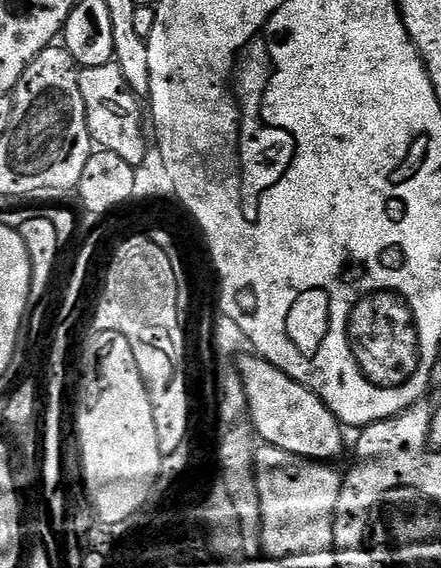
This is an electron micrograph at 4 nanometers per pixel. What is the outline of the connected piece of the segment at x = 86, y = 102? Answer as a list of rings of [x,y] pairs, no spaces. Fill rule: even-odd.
[[[109,61],[103,67],[87,67],[81,69],[77,74],[79,79],[79,92],[83,94],[83,107],[87,115],[87,127],[89,134],[93,136],[93,144],[97,149],[106,149],[115,155],[119,155],[119,159],[124,159],[126,163],[131,163],[134,167],[141,167],[148,155],[149,149],[151,153],[151,145],[145,142],[145,129],[147,133],[147,125],[141,122],[141,109],[143,113],[143,101],[133,94],[131,87],[127,87],[127,79],[123,79],[123,71],[119,71],[117,62]]]

